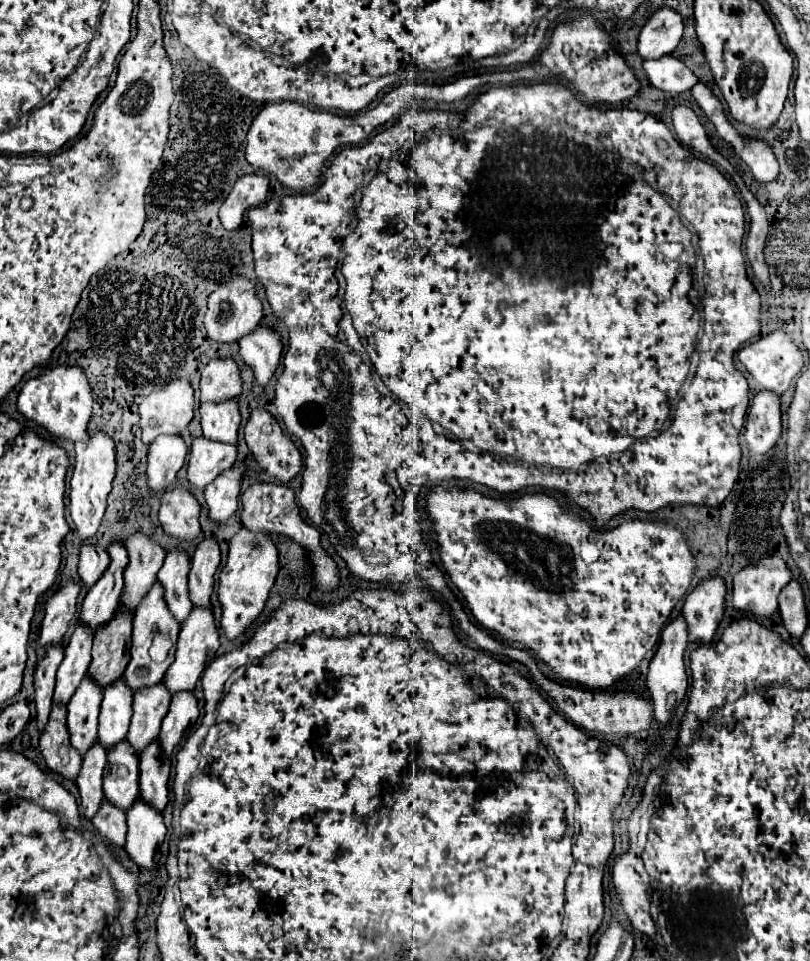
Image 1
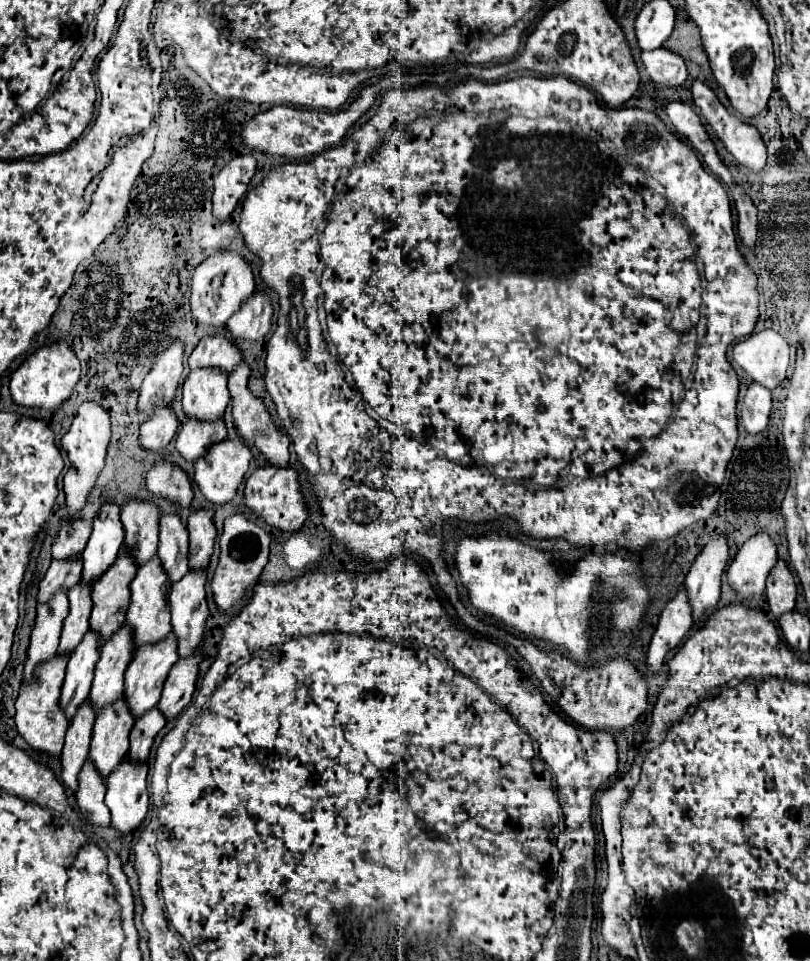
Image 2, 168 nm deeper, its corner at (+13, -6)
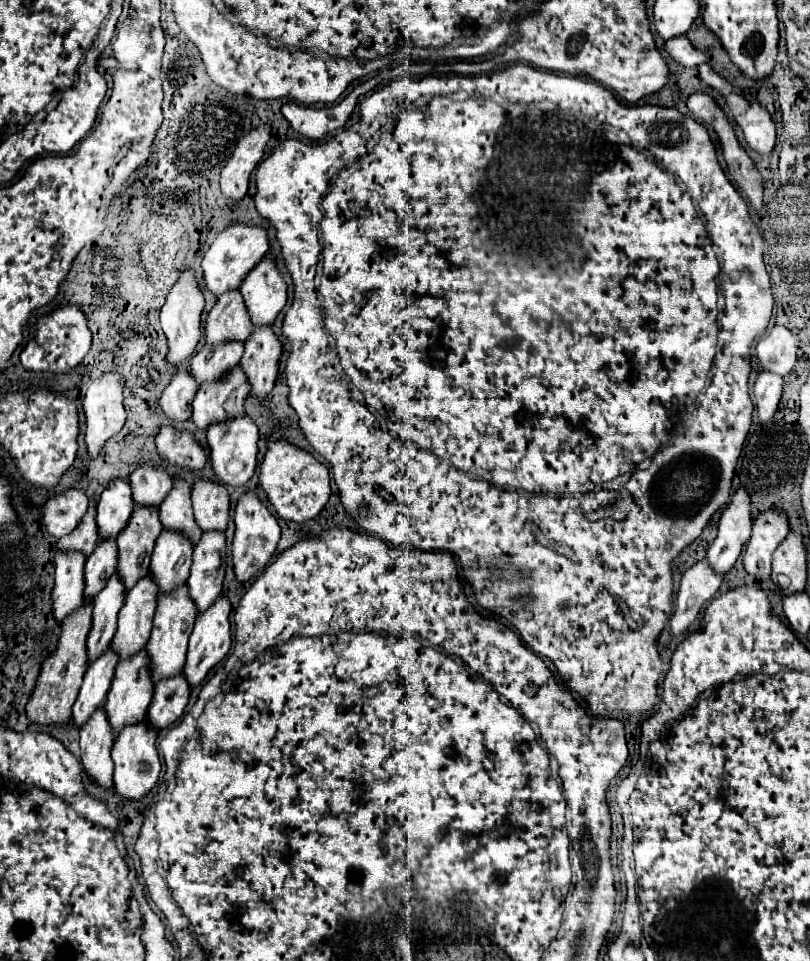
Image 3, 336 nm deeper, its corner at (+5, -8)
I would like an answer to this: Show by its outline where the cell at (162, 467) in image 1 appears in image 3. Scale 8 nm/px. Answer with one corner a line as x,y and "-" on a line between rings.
176,371
170,385
164,389
160,397
160,409
172,425
180,425
190,419
190,403
198,391
192,375
186,371

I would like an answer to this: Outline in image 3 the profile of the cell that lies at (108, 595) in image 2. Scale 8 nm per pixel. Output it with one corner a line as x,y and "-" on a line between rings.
134,511
126,531
118,535
118,577
130,591
146,573
150,571
150,555
158,535
162,533
162,523
158,511

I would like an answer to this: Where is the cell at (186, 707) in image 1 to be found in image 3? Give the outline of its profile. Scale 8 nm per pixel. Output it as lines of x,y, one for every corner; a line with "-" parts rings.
220,595
218,603
214,603
214,607
210,607
210,611
204,611
202,615
196,617
196,625
194,625
194,631
190,635
190,645
188,645
188,659
186,659
186,665
182,671
182,675
186,677
186,681
192,689
198,687
200,683
204,683
208,671
212,667
216,667
230,651
230,645
232,645
230,621
228,621
230,609
232,609
230,601
224,595

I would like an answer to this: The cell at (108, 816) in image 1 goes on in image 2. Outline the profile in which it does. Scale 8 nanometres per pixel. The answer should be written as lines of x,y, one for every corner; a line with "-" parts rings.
86,759
86,765
82,767
82,773
78,773
78,789
76,799
80,811
96,825
108,827
110,825
110,809
104,803
104,779
98,773
96,765

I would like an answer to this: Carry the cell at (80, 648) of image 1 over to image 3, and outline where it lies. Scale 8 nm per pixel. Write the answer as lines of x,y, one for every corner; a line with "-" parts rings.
98,541
94,555
90,555
84,565
84,579
86,579
84,599
86,599
86,603
92,603
94,597
106,587
108,579
116,571
116,563
118,563
116,541
108,541
108,543

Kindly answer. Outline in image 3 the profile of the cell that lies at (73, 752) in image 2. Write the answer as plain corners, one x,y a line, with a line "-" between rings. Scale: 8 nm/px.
108,649
98,661
94,661
88,671
84,673
84,683
78,693
78,699
72,707
72,721
74,727
80,729
88,719
94,715
96,709
102,707
106,701
112,677
114,677
114,653

